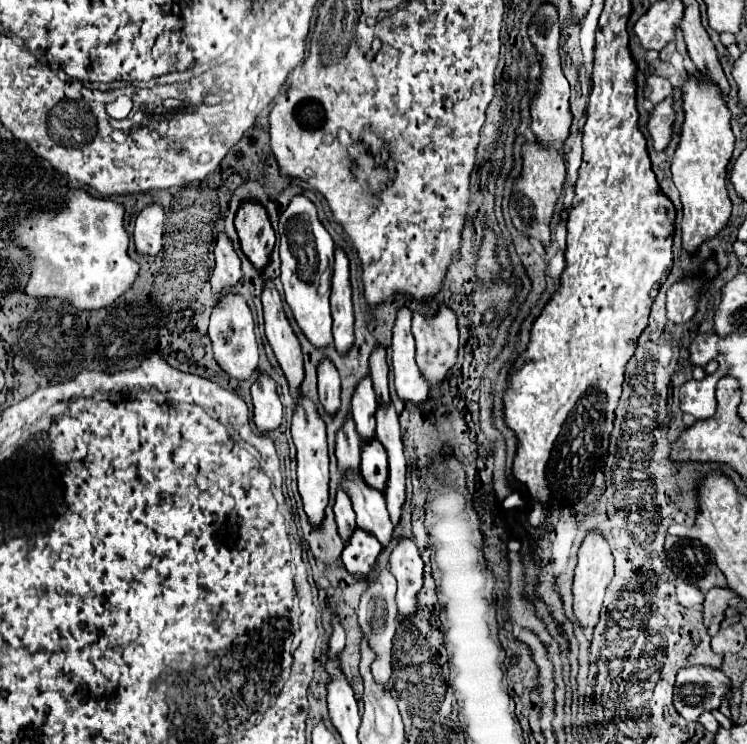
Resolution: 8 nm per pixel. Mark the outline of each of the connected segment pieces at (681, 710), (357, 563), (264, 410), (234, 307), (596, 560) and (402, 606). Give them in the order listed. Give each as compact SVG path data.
M690 666L682 668L676 674L676 684L674 684L674 708L684 720L696 720L702 712L712 712L720 706L720 700L724 694L728 694L730 680L722 674L722 670L710 668L710 666Z
M354 528L352 536L344 544L342 562L350 574L366 576L370 574L370 570L374 570L380 552L382 552L382 544L374 534L362 528Z
M260 372L252 384L254 422L258 430L274 430L280 426L282 402L276 388L278 384L266 372Z
M222 292L218 302L214 304L212 316L210 316L210 328L208 336L212 340L214 356L218 364L236 380L248 380L256 366L258 366L258 344L254 334L254 318L246 304L246 298L238 292Z
M590 532L578 552L578 564L576 564L576 572L574 572L574 584L572 584L574 616L576 616L580 628L594 630L594 626L598 624L602 600L604 600L604 590L610 584L612 576L614 576L614 558L612 558L610 546L606 544L606 540L602 536L598 536L596 532Z
M402 538L390 554L390 570L398 580L398 612L410 618L416 612L416 594L422 588L422 568L424 562L412 540Z

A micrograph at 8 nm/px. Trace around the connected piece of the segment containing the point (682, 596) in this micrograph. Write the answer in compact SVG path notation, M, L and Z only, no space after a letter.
M678 582L676 586L676 600L686 606L686 608L696 608L700 610L702 608L702 600L704 600L704 594L698 592L698 588L686 584L686 582Z

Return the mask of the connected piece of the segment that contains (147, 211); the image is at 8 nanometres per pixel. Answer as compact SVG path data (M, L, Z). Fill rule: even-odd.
M148 204L136 218L134 244L140 254L156 256L162 250L164 210L160 204Z

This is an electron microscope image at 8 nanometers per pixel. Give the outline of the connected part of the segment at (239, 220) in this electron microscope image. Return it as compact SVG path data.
M242 200L234 218L234 226L244 254L258 270L262 270L268 264L276 240L266 208L256 200Z

